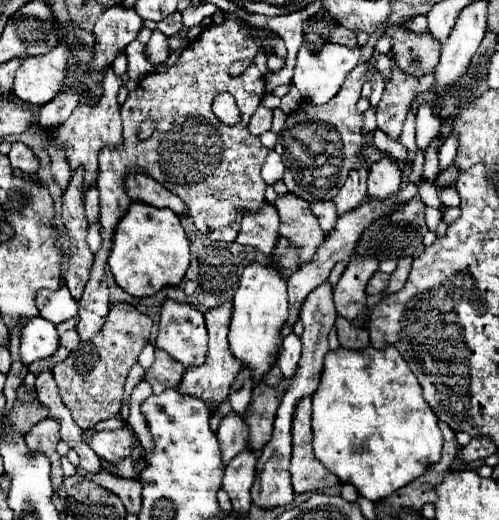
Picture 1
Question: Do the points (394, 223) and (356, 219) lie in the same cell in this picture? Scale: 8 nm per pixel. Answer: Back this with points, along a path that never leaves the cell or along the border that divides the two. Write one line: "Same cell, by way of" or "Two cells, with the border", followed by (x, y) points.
Two cells, with the border (352, 256), (357, 240), (365, 231), (365, 228), (368, 228), (375, 220), (388, 214)

